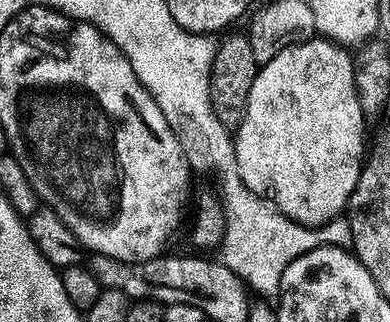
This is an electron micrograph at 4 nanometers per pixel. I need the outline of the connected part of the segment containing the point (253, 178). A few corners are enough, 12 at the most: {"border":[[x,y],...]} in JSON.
{"border":[[326,37],[260,64],[241,180],[319,227],[367,158],[355,62]]}

